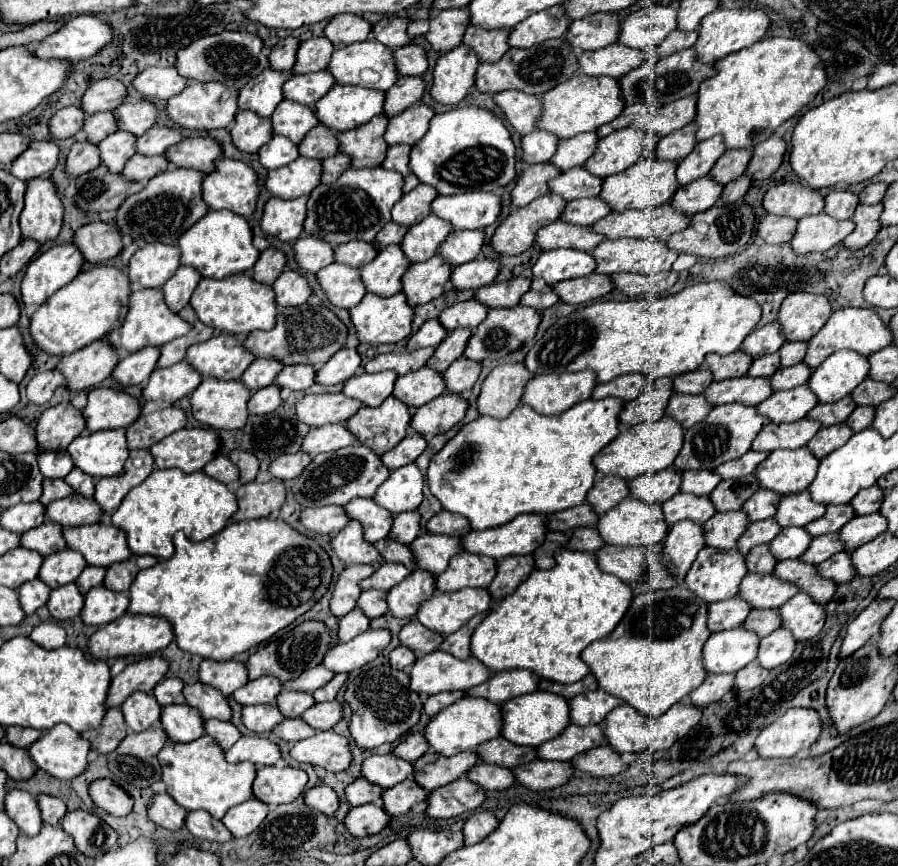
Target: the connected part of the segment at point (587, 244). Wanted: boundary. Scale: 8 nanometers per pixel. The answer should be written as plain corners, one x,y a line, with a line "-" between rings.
554,222
538,230
536,234
536,246
542,250
554,250
554,248
574,248
574,250
584,250
592,252
604,236
592,232
590,226
576,226
568,222

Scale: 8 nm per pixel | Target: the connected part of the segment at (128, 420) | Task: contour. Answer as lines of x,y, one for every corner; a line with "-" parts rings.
92,388
84,408
86,430
112,430
126,428
140,416
142,404
138,398
116,388

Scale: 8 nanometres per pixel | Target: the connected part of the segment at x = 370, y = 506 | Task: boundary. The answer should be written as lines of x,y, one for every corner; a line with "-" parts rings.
374,498
368,500
350,500
350,504
346,506
346,512
352,520
360,520
364,526
364,538
370,542
382,540
384,536
388,536
390,528
392,528
392,520
394,516
386,510
380,508

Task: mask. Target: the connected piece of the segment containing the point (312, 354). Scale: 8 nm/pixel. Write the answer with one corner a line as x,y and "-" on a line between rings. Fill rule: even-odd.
302,304
294,308
282,310
284,314
278,314
276,326
268,332
256,330
248,336
246,348
252,350
258,358
276,358
282,364
312,364
318,368
324,366
344,344
348,336
348,328
340,322
340,318
328,308
328,306
316,306
316,304

